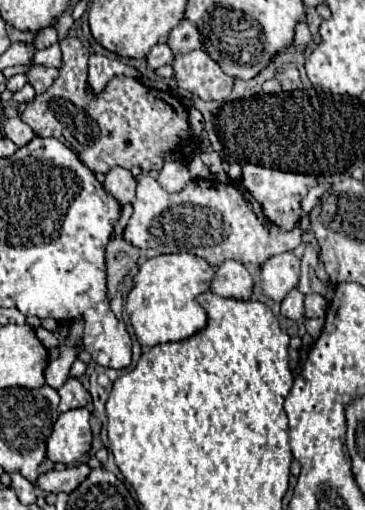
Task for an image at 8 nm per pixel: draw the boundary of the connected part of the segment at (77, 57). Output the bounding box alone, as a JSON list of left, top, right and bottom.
[19,38,189,174]

